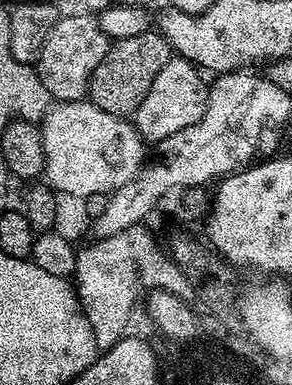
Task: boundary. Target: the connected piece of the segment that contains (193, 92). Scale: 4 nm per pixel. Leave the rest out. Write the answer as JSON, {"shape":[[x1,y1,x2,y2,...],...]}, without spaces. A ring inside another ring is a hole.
{"shape":[[172,56,168,60,168,64,164,64,164,68,160,68,160,72,156,72,156,80,152,80,152,88,148,92,148,96,144,96,144,100,140,100,140,108,136,108,136,112,132,115,134,127,138,129,138,134,150,144,163,142,168,136,176,136,176,132,180,132,180,128,188,128,192,124,196,124,200,120,200,116,204,116,204,108,206,107,206,95,208,93,208,82,204,77,203,71,194,63,186,58]]}

